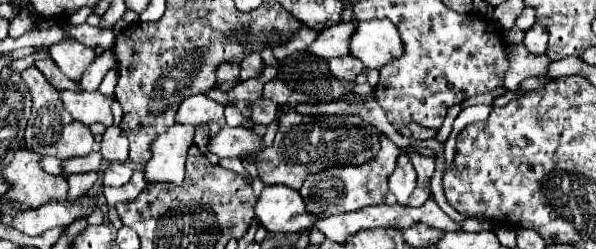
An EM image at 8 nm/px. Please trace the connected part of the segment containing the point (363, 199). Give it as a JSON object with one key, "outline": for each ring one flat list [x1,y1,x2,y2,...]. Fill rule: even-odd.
{"outline":[[379,134,379,152,375,158,371,158,365,164,359,166,333,166,333,172,317,172,307,176,307,180,301,186,301,196,309,208,319,218,327,218,331,214,345,214,355,212,365,206,373,204,395,204,395,196,389,192,387,178,395,170,395,162,399,156,399,148,395,142,389,140,389,136]]}

